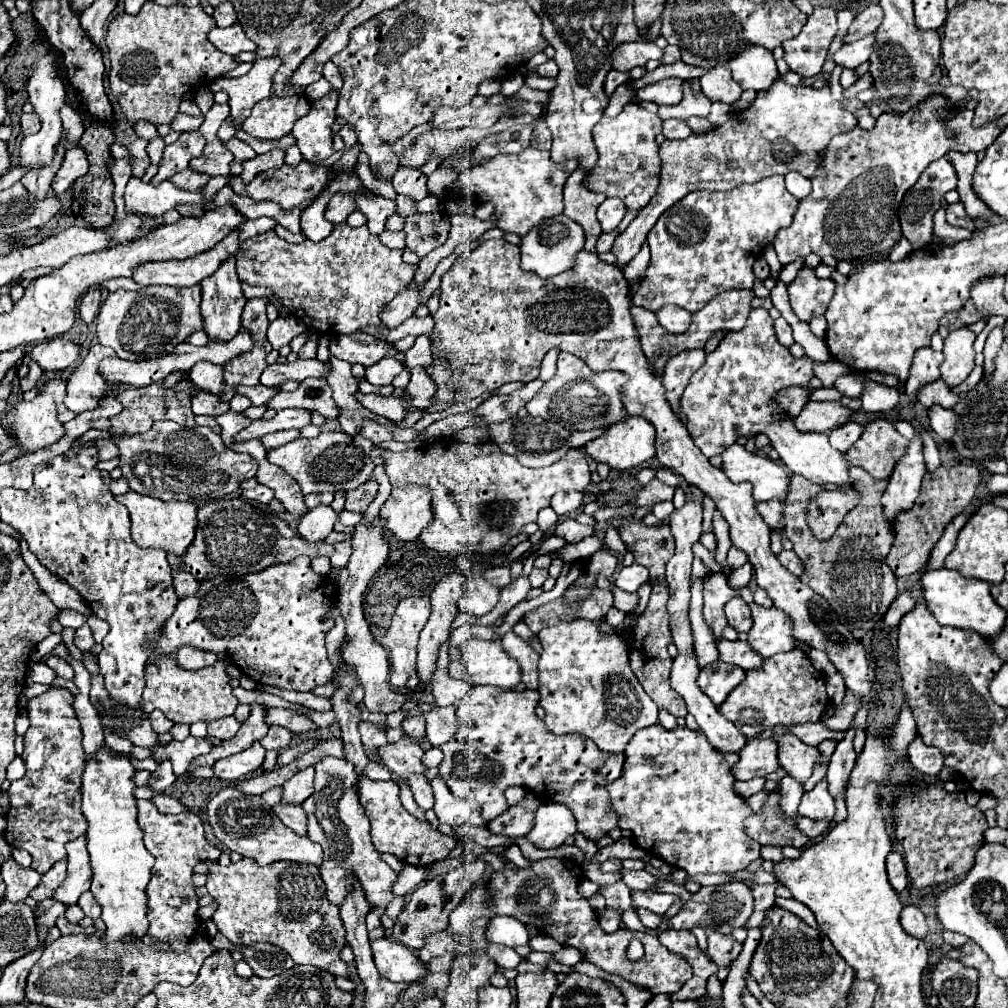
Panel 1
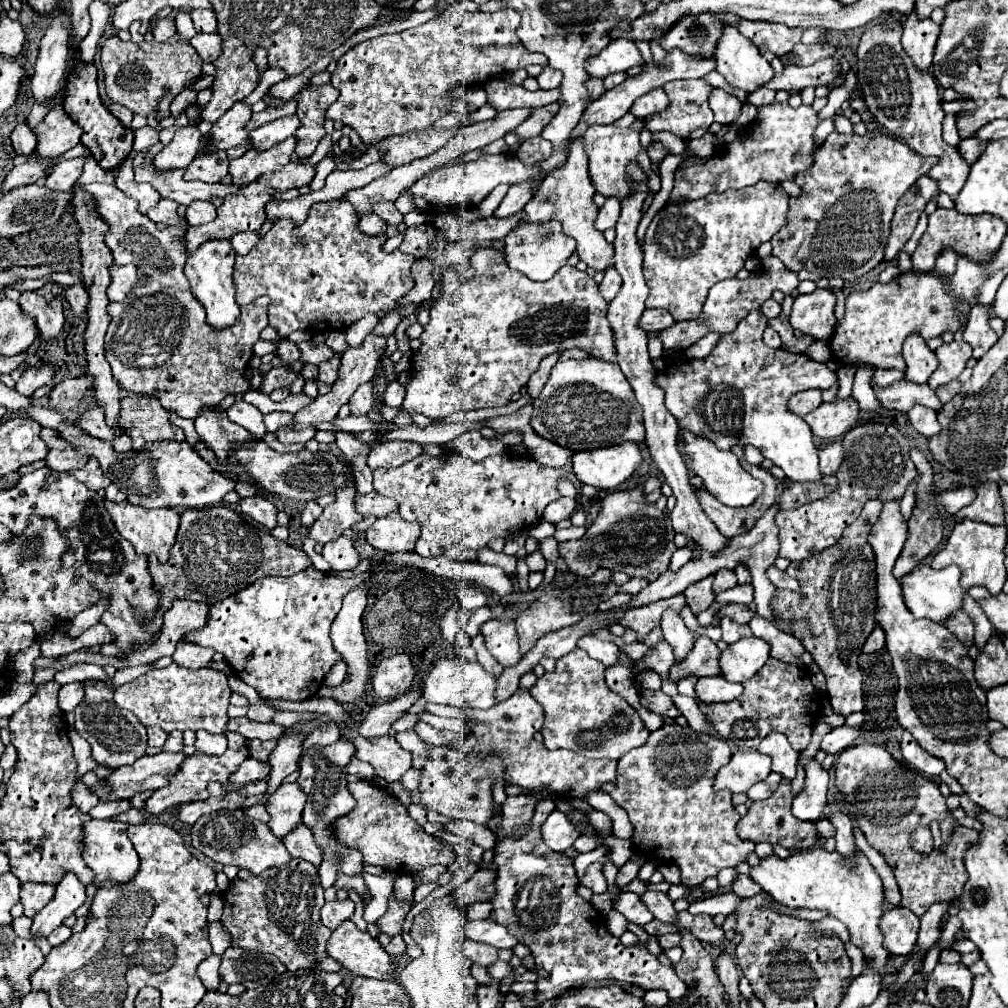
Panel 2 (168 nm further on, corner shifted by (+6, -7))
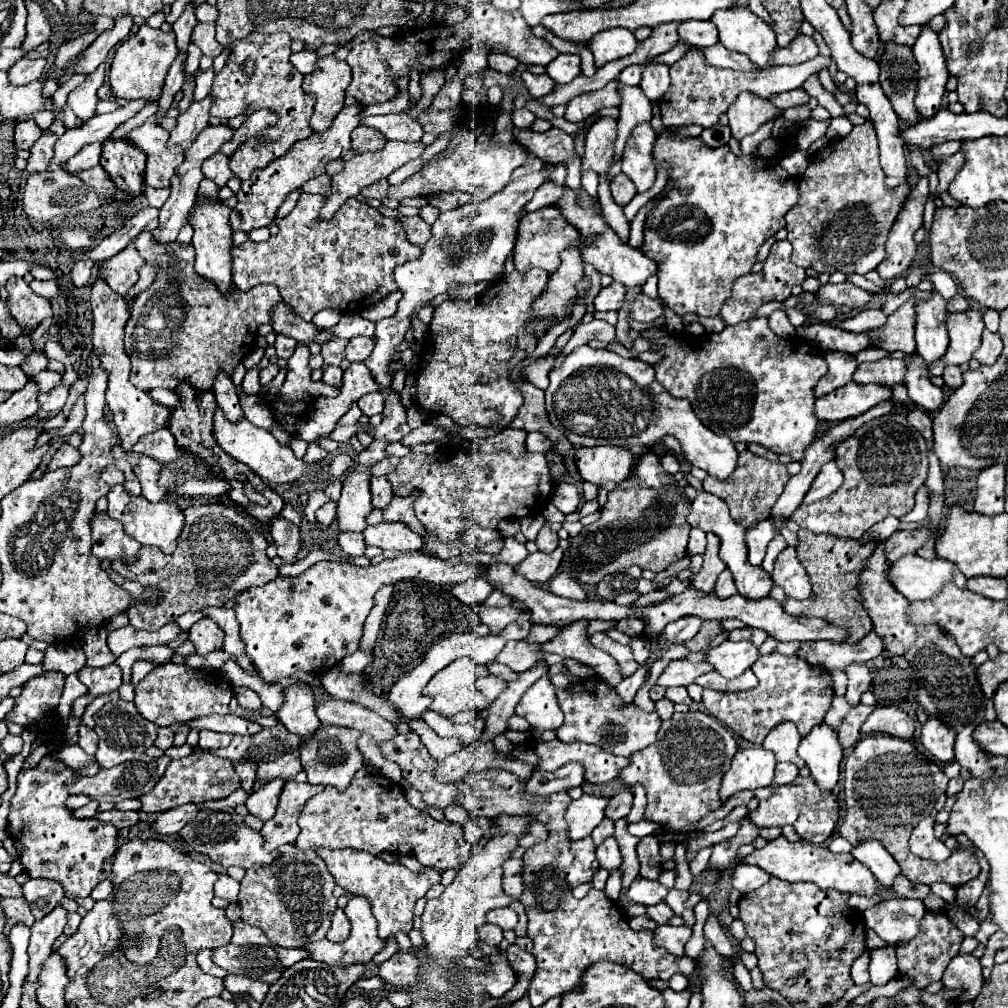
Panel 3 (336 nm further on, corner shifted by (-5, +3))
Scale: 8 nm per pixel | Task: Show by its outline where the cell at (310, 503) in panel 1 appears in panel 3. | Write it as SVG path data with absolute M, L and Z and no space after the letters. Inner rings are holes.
M334 501L322 505L322 507L316 511L316 521L318 521L320 525L332 525L334 519L336 519L336 503L334 503Z

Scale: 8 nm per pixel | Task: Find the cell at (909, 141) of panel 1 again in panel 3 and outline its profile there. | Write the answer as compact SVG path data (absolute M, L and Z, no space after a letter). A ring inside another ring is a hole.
M866 119L866 123L856 125L848 137L832 141L816 153L798 179L798 185L798 203L786 213L786 239L794 247L792 263L828 275L836 271L866 275L876 269L886 255L884 245L890 227L910 193L910 185L900 185L896 193L886 191L872 121Z

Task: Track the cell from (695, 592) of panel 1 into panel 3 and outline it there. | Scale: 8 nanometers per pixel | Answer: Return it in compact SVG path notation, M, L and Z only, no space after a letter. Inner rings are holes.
M770 653L760 657L756 665L752 665L752 671L760 679L756 689L748 689L740 693L720 693L712 689L704 689L702 703L712 717L716 717L726 727L730 727L736 735L740 735L742 739L754 745L760 745L766 733L782 721L796 723L802 737L806 737L814 725L822 723L834 697L832 675L826 669L808 665L796 655L786 657L780 653Z

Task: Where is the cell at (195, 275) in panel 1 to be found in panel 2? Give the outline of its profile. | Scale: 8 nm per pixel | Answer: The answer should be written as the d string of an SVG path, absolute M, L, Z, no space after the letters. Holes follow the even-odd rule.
M115 263L109 267L111 273L111 285L107 289L107 297L109 301L123 301L125 295L129 295L129 291L137 285L139 277L139 269L137 265L123 265L117 267Z

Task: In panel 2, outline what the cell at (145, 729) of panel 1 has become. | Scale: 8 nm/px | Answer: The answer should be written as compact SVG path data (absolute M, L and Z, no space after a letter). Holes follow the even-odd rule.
M95 679L83 681L83 689L85 689L85 697L73 711L75 713L75 731L83 739L87 739L87 743L91 745L93 759L99 765L107 765L107 767L115 769L115 767L121 767L121 765L131 765L133 761L143 757L145 749L147 749L147 729L139 723L139 719L133 713L119 709L115 705L113 689L107 683L95 681ZM99 701L107 701L105 711L103 711L103 703L101 703L101 709L99 709Z

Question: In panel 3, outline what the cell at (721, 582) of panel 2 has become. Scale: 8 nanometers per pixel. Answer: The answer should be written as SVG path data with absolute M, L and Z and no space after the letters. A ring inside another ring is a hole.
M724 569L724 571L720 573L714 591L718 593L718 597L732 597L732 595L736 595L738 589L736 589L736 585L734 585L734 581L732 581L730 569Z

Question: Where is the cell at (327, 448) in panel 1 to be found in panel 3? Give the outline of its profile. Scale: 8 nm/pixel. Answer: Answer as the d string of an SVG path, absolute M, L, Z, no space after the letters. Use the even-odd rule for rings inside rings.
M216 409L216 413L214 413L212 433L214 433L214 439L222 447L224 453L228 453L232 459L248 465L268 485L292 483L292 481L298 481L298 479L316 477L318 471L326 471L328 469L328 459L324 459L320 463L314 463L314 465L306 465L304 459L296 459L294 457L290 447L280 447L270 431L266 431L262 427L256 427L254 423L250 423L244 417L240 417L240 421L232 423L232 421L228 421L224 417L224 413L220 413L220 409Z

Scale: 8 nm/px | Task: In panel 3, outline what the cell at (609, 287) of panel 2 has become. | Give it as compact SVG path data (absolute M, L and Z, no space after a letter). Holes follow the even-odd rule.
M612 283L610 287L604 287L598 297L594 299L594 309L596 311L616 311L620 309L620 305L624 303L624 293L626 287L622 287L620 283Z

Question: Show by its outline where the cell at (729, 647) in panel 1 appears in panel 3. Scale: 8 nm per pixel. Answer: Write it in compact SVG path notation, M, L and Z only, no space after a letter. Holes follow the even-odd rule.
M678 659L678 661L672 661L664 673L660 675L658 679L658 685L668 689L668 687L676 687L676 685L690 685L694 683L694 679L702 673L708 673L712 671L712 665L706 663L706 661L698 661L698 663L692 663L692 661L686 661L686 659Z

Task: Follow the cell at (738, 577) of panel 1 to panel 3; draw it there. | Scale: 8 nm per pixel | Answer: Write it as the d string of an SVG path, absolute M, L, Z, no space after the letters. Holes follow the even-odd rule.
M772 517L760 521L752 529L746 529L746 545L748 545L748 561L752 565L760 565L766 555L766 545L776 537L776 529L772 529Z

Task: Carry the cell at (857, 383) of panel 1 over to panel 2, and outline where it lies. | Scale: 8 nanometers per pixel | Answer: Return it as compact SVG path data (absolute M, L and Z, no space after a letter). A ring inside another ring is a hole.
M751 311L733 333L723 335L713 353L705 359L689 359L683 365L667 367L657 373L655 383L665 391L665 405L677 419L681 429L689 429L697 437L705 437L717 445L717 449L731 449L733 445L755 445L763 457L771 459L781 467L791 481L819 481L821 469L817 463L817 445L809 425L795 413L787 409L787 401L793 393L805 389L831 389L837 383L835 371L825 363L807 359L805 355L795 355L785 349L771 349L763 343L763 331L767 327L767 317L761 311Z

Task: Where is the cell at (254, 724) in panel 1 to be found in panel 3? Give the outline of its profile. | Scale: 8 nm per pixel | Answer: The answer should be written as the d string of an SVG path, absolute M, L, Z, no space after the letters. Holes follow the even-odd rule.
M204 751L200 755L200 761L196 761L196 757L192 757L192 755L172 761L168 765L166 773L162 775L162 779L156 783L156 787L150 793L146 793L144 797L140 797L140 801L142 801L142 811L164 813L168 809L174 809L174 807L180 807L186 803L224 799L230 793L234 793L238 787L240 787L240 781L238 781L238 773L234 771L232 763L228 759L220 759L220 757L214 757Z

